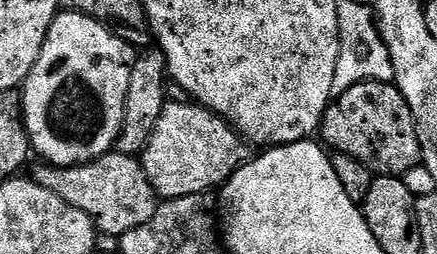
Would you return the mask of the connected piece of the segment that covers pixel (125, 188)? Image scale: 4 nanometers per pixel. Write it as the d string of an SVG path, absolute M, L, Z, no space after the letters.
M110 153L93 163L80 163L78 167L58 167L46 162L37 166L41 167L31 172L33 182L43 185L43 189L51 189L51 193L63 197L65 203L75 205L75 209L83 209L83 213L94 219L102 236L126 235L131 229L139 229L139 225L147 225L147 221L155 217L159 196L140 158Z

